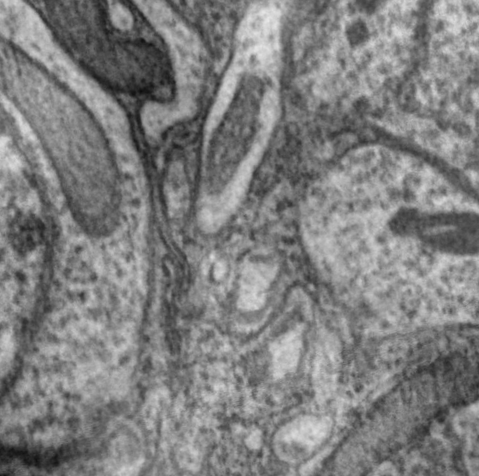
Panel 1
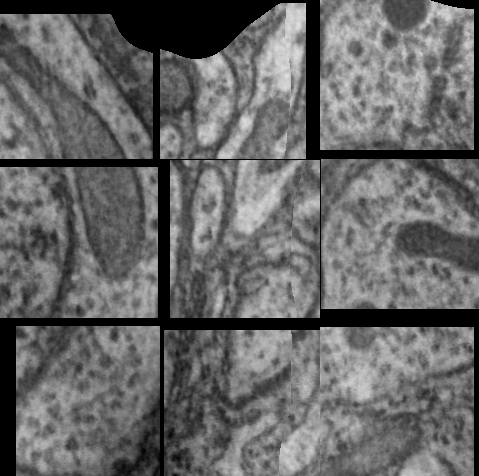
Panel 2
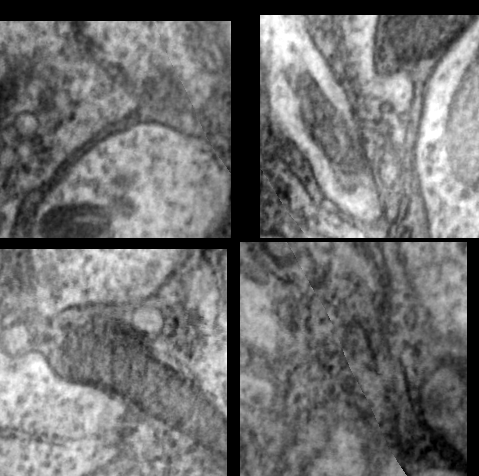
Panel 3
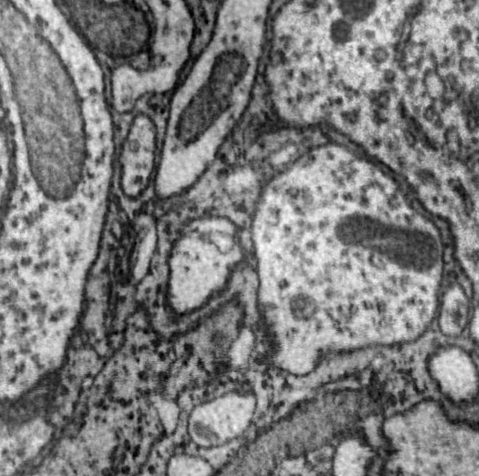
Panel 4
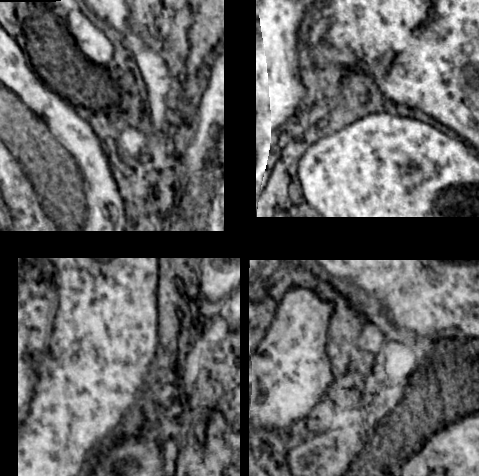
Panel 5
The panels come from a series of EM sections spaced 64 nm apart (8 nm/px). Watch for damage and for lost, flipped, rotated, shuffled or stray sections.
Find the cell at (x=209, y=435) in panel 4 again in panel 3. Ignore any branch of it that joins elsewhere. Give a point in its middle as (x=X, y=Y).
(x=258, y=393)

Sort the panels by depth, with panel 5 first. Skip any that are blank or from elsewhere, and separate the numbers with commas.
5, 3, 1, 4, 2

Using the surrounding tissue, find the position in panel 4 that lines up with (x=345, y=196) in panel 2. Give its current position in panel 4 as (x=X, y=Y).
(x=285, y=186)

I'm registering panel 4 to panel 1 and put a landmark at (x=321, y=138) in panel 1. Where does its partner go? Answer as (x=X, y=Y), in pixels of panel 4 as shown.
(x=288, y=130)

